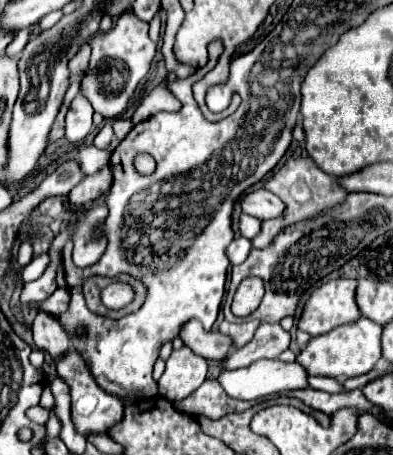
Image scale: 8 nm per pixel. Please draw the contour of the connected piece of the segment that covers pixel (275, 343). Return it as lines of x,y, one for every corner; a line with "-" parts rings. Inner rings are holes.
261,324
249,344
243,348
237,348
231,352
229,358
221,360
219,366
223,370
237,370
243,366
249,366
255,360
261,358
277,358
281,352
289,348
291,336
285,332
279,324

